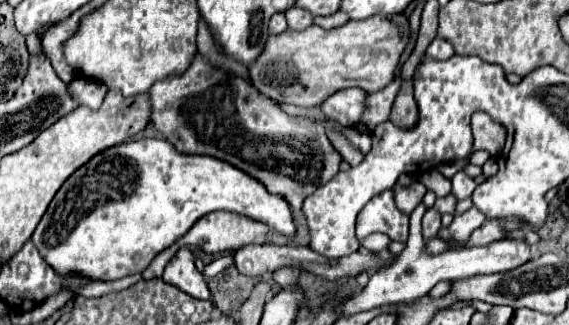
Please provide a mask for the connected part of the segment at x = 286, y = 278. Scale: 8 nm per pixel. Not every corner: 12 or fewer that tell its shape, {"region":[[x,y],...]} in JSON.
{"region":[[280,269],[272,279],[280,287],[292,287],[298,283],[300,271]]}

